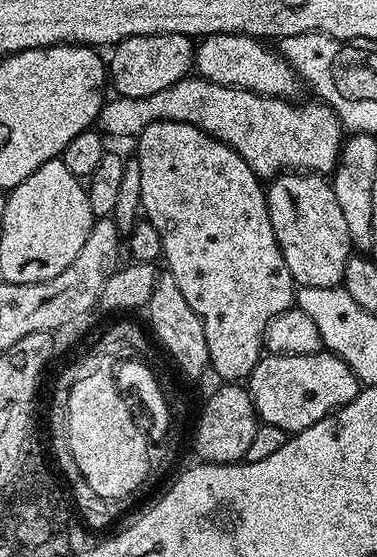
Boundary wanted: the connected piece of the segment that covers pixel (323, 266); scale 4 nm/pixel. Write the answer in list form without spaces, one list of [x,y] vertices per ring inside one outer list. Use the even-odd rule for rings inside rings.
[[[282,173],[272,180],[267,187],[267,198],[269,200],[269,216],[271,217],[271,229],[275,229],[275,241],[279,241],[279,249],[283,253],[283,261],[287,261],[287,269],[291,269],[291,277],[297,287],[340,287],[345,278],[347,261],[354,254],[355,248],[351,237],[347,233],[347,220],[339,209],[339,201],[335,201],[333,184],[321,173]]]

